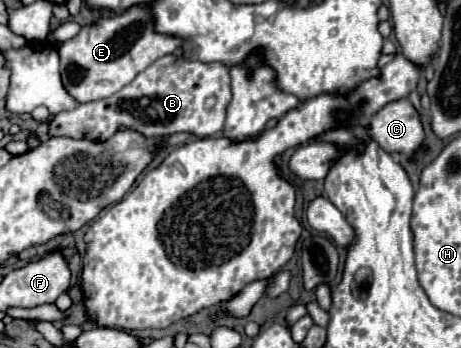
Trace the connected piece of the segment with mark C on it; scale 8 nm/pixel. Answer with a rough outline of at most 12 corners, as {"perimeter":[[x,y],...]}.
{"perimeter":[[407,98],[373,114],[365,132],[385,152],[415,152],[425,136]]}

